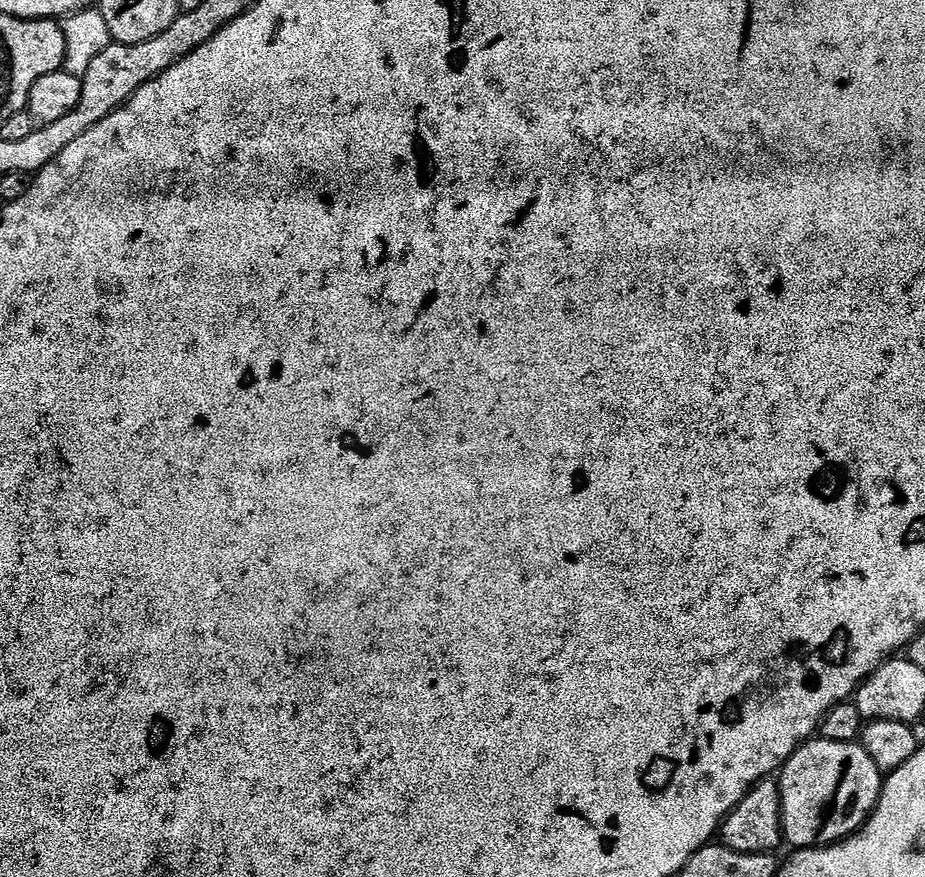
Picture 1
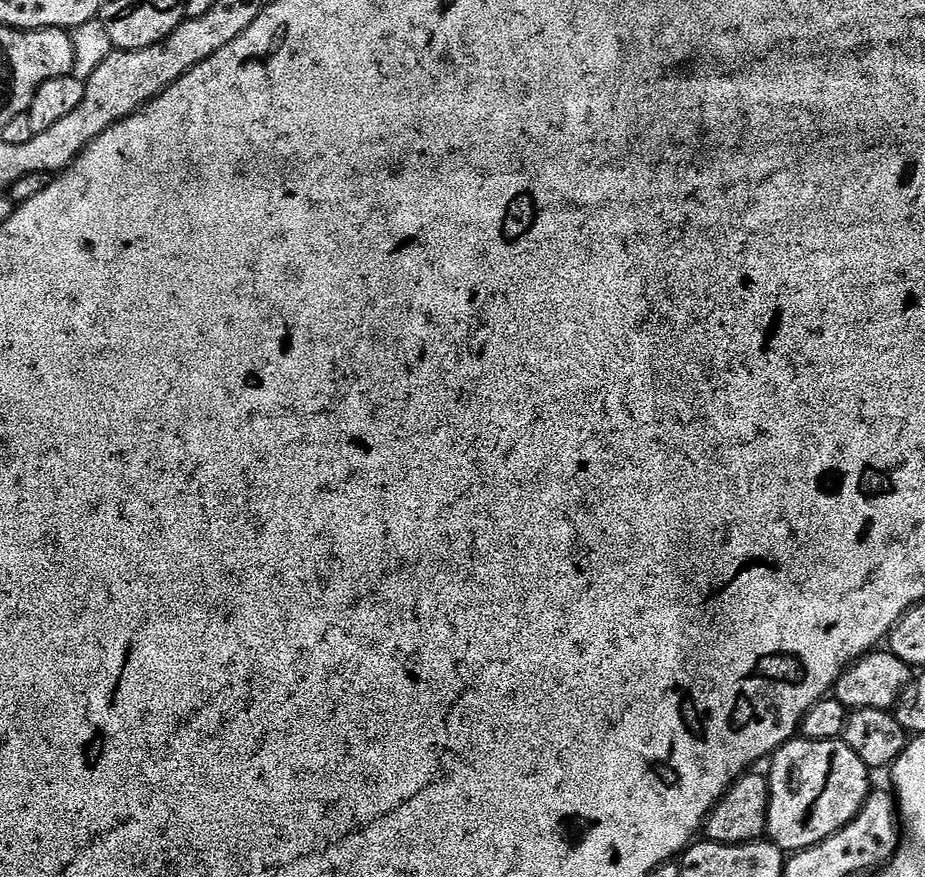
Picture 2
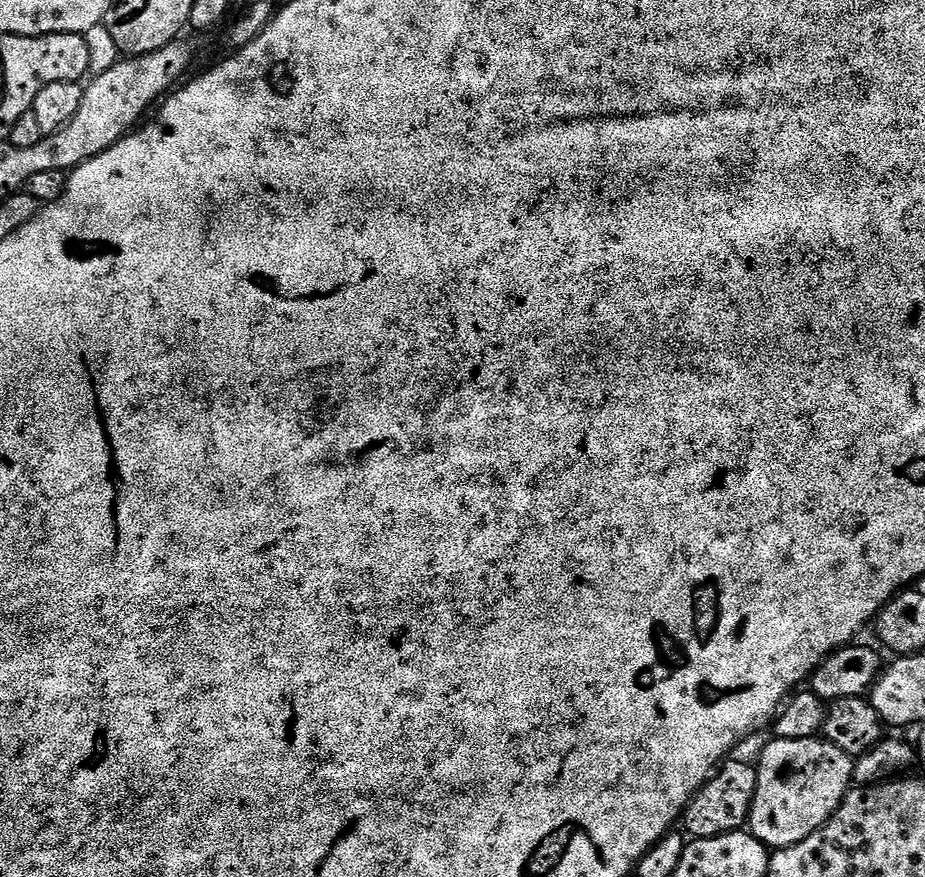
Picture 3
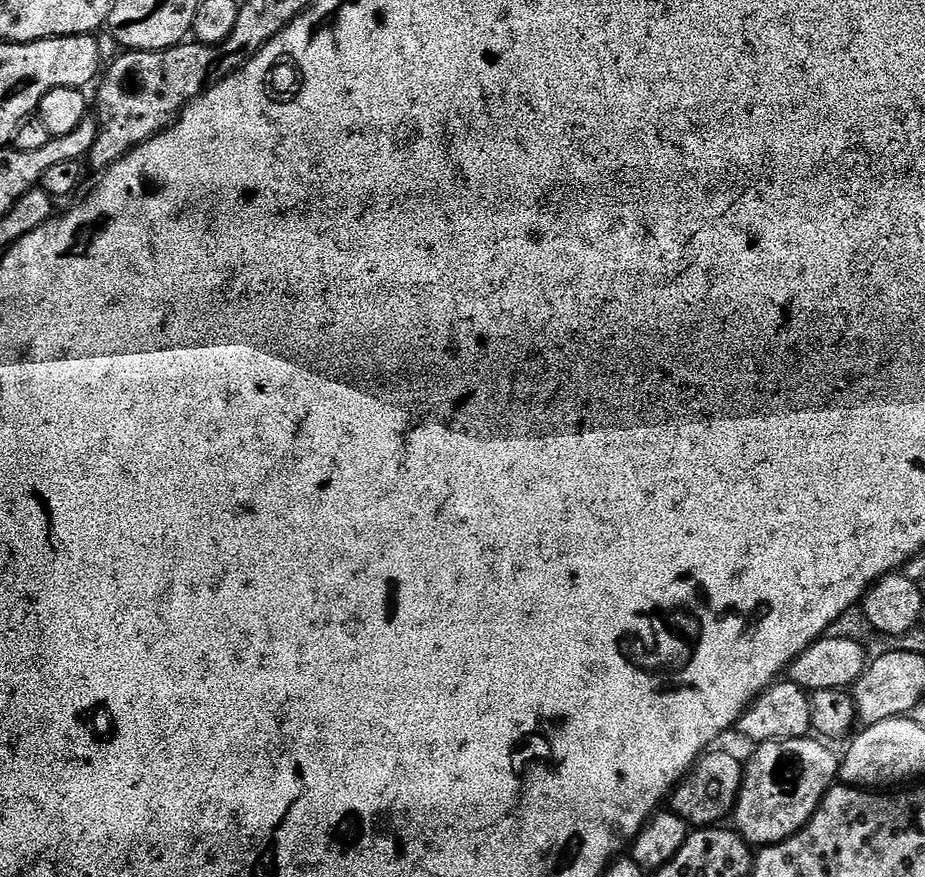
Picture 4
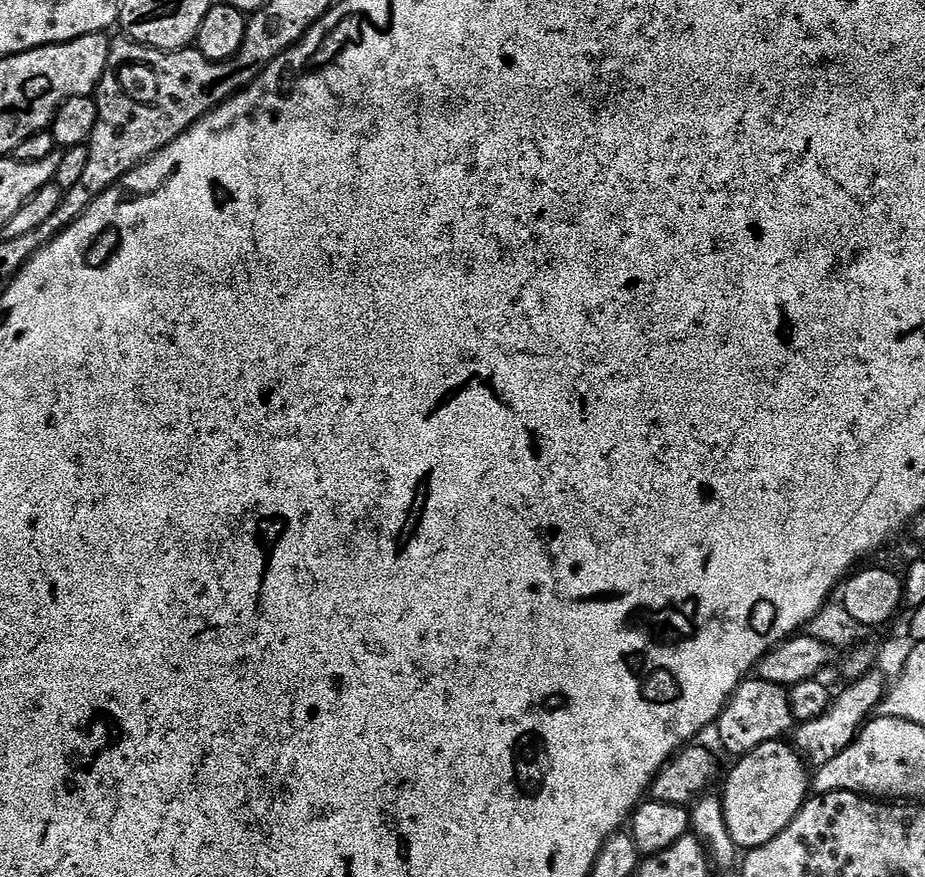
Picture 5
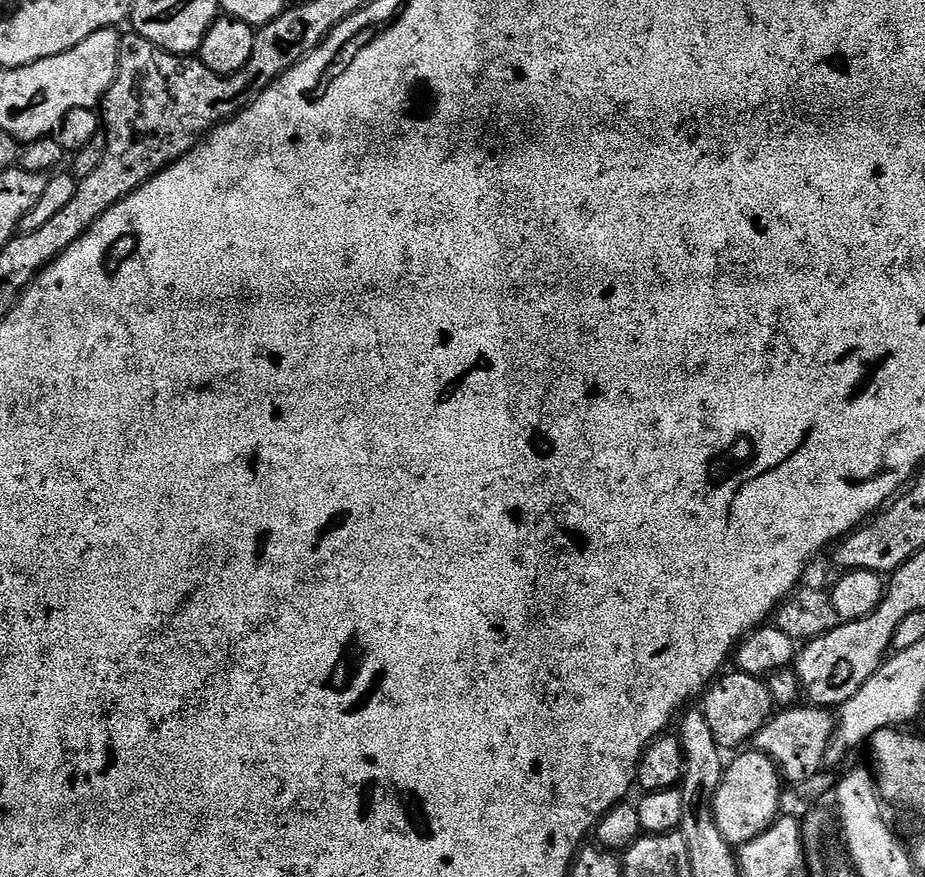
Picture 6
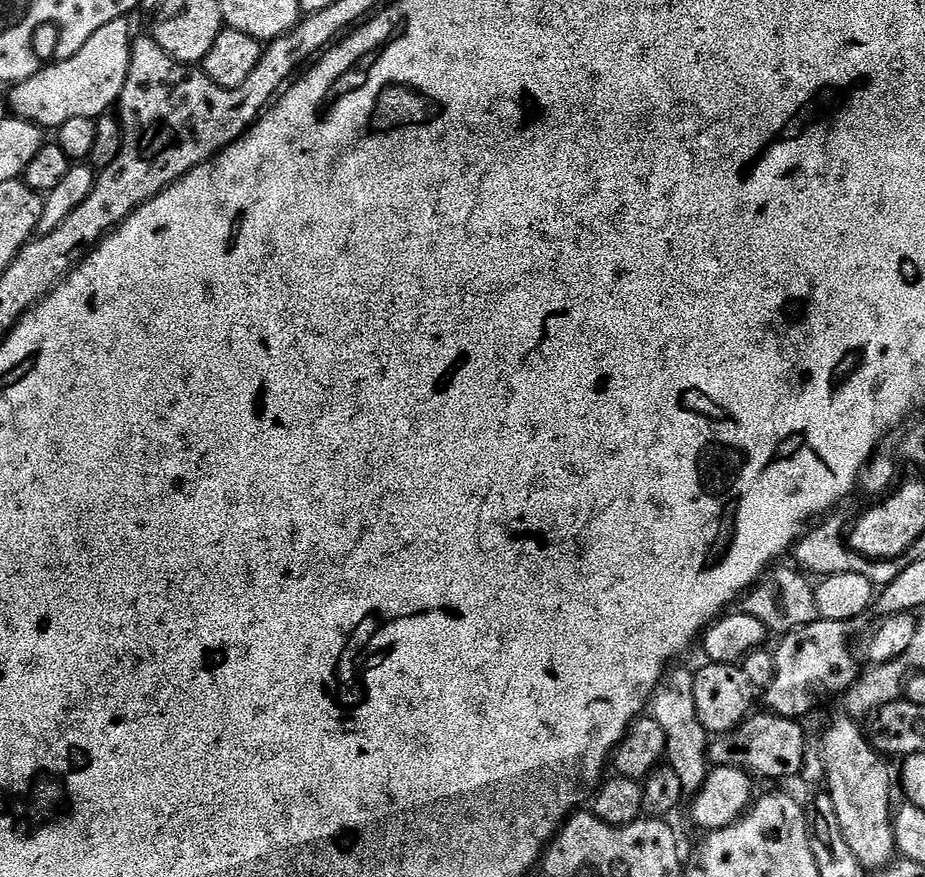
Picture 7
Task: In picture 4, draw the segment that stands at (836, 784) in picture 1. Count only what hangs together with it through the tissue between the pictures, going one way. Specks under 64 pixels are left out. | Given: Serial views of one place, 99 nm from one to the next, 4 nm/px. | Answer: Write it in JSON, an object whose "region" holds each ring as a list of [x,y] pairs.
{"region":[[[808,736],[771,740],[759,745],[756,753],[746,760],[734,828],[749,845],[781,844],[808,823],[828,789],[838,780],[841,757],[827,747],[831,748],[823,739]]]}

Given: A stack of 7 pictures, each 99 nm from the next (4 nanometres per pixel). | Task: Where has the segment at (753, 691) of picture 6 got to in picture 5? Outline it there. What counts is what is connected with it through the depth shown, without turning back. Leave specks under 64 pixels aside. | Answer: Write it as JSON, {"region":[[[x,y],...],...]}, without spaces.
{"region":[[[745,678],[728,699],[720,719],[714,725],[714,732],[720,735],[720,744],[732,755],[739,758],[750,754],[766,742],[784,740],[797,727],[794,710],[790,710],[788,688],[782,684],[766,682],[759,678]]]}

